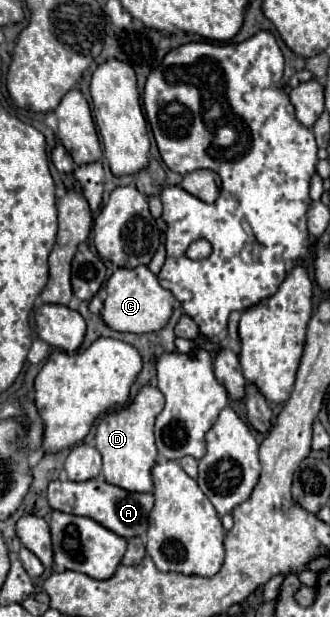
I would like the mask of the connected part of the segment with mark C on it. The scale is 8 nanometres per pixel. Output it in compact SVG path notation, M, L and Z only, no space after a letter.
M149 267L137 269L117 269L107 281L107 299L103 301L101 317L115 331L131 331L131 333L149 333L159 331L167 325L173 313L173 293L163 289L157 277L149 271Z

